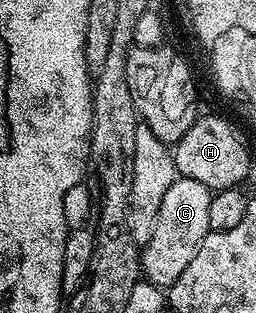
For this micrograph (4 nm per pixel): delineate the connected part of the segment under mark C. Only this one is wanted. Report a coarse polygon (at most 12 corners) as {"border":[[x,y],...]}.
{"border":[[177,178],[140,251],[146,280],[169,289],[211,232],[212,192]]}

